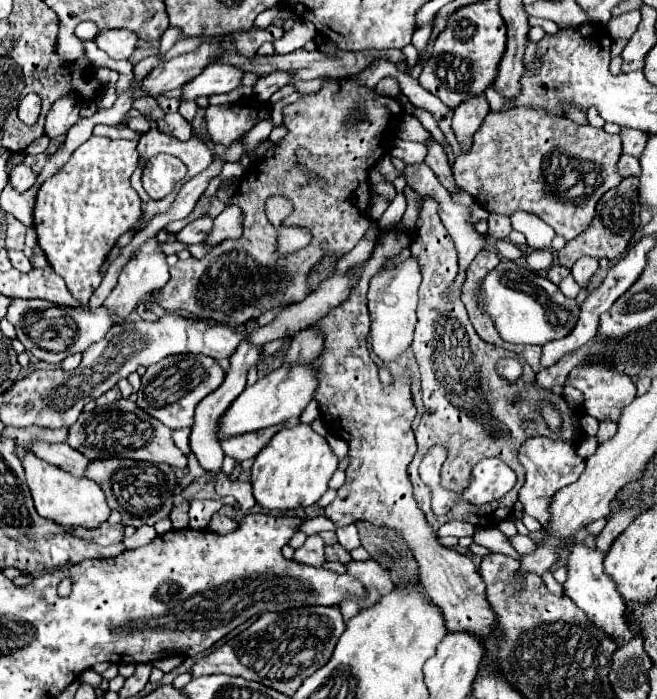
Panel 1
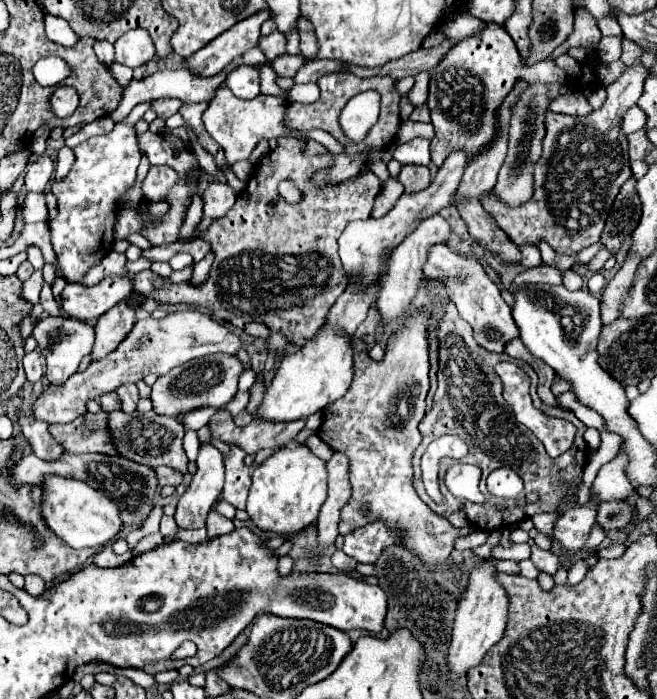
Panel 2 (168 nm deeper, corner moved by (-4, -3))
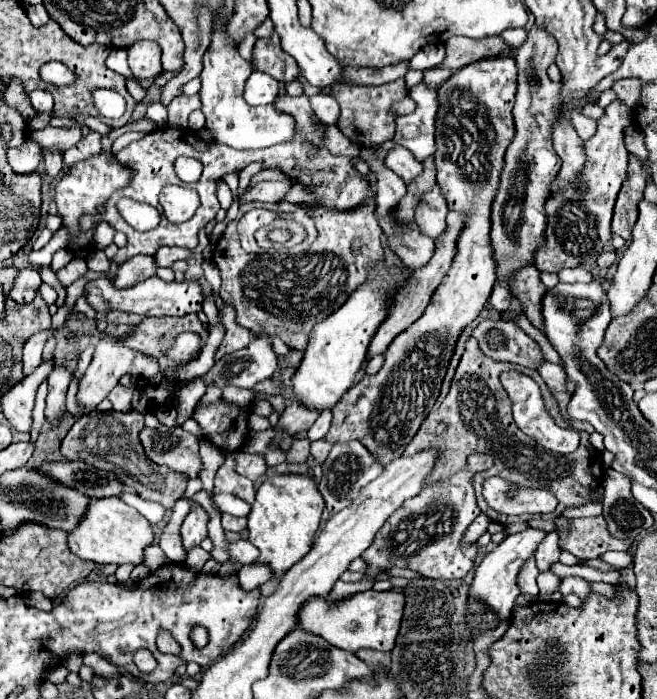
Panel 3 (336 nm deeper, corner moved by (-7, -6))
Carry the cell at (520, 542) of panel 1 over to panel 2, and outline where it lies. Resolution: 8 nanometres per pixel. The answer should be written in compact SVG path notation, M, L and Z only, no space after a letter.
M532 546L532 556L530 560L534 562L534 566L542 572L548 572L548 574L554 574L560 566L560 560L556 554L552 554L550 550L542 550L538 546Z

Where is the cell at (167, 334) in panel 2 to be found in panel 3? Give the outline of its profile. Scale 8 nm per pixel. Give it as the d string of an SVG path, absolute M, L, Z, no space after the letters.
M181 333L177 339L175 339L175 345L167 351L167 357L171 357L173 361L191 361L197 351L199 351L199 335L195 333Z

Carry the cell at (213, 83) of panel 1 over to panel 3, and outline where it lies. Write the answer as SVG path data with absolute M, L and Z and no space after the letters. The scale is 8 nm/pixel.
M253 71L245 85L245 99L249 105L271 105L279 95L279 81L267 73Z

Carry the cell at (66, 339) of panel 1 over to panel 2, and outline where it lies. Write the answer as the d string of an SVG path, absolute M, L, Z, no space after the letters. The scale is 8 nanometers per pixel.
M46 316L38 320L32 328L32 338L38 342L38 352L46 360L46 378L52 384L62 384L66 382L68 376L76 372L80 366L80 360L92 352L92 342L94 342L94 328L86 322L74 320L74 318L64 318L64 316Z

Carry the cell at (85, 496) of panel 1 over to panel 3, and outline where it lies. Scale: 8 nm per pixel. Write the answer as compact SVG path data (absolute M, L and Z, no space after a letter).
M107 497L107 499L95 499L83 521L69 533L69 547L71 551L85 559L93 561L97 565L141 565L143 563L143 551L153 545L155 533L151 529L151 523L133 507L125 505L119 497Z

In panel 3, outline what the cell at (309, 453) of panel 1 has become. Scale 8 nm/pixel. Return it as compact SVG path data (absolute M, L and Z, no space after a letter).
M275 475L271 479L267 479L255 497L253 509L249 513L249 541L259 549L259 557L253 563L259 565L267 565L271 567L271 573L275 577L283 577L295 563L299 563L311 549L313 537L319 529L321 523L321 513L325 509L325 501L321 497L321 493L317 491L315 483L311 477L303 477L303 475Z

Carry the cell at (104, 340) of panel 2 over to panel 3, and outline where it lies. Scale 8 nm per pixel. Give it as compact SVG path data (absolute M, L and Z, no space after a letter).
M103 335L101 341L97 343L97 349L95 349L95 355L93 355L89 369L85 371L85 375L79 381L77 405L81 411L75 417L83 417L87 413L93 413L97 409L97 405L107 397L107 393L117 385L117 381L123 373L131 373L133 377L153 377L157 371L159 371L159 365L157 365L157 361L153 361L153 357L147 357L139 351L133 351L133 349L121 345L119 339Z

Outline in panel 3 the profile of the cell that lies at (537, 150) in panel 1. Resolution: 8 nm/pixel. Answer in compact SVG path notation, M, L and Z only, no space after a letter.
M613 101L605 107L605 115L597 121L597 133L585 141L587 163L583 175L565 193L545 201L547 211L547 245L535 253L539 273L559 273L565 267L579 267L591 257L597 257L611 239L611 217L617 193L627 175L627 149L623 129L629 125L631 109L623 101Z

